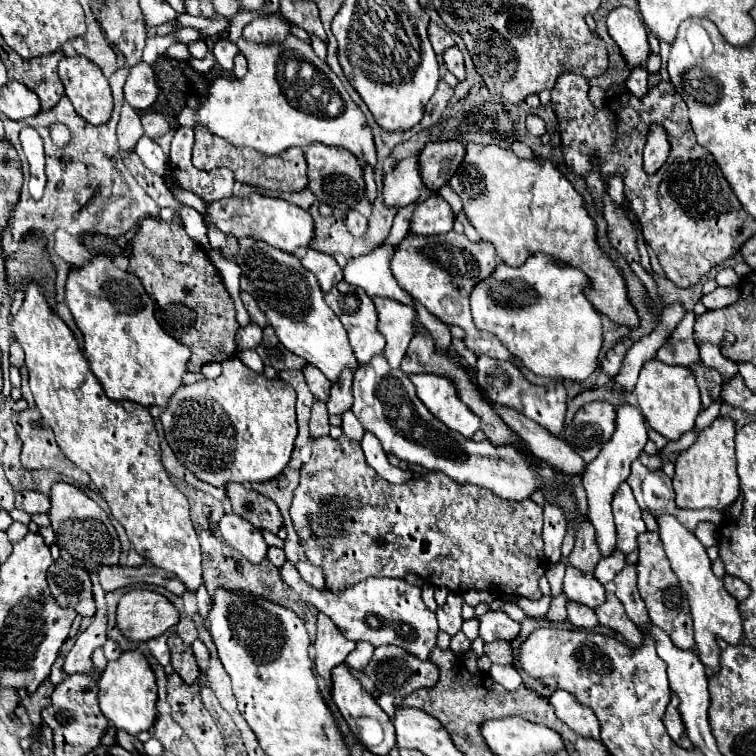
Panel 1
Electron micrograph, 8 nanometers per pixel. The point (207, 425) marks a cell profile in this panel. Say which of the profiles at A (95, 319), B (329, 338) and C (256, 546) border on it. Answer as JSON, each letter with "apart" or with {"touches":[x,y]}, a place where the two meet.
{"A":{"touches":[170,396]},"B":"apart","C":"apart"}

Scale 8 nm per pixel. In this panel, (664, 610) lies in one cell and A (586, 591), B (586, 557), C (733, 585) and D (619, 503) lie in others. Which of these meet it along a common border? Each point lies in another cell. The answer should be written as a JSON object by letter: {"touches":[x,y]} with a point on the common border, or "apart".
{"A":"apart","B":"apart","C":"apart","D":{"touches":[637,539]}}

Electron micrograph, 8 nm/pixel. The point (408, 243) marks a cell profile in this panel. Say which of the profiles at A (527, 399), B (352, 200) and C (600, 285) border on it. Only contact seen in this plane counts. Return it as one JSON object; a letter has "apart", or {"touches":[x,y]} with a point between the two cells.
{"A":{"touches":[499,359]},"B":"apart","C":{"touches":[493,246]}}

